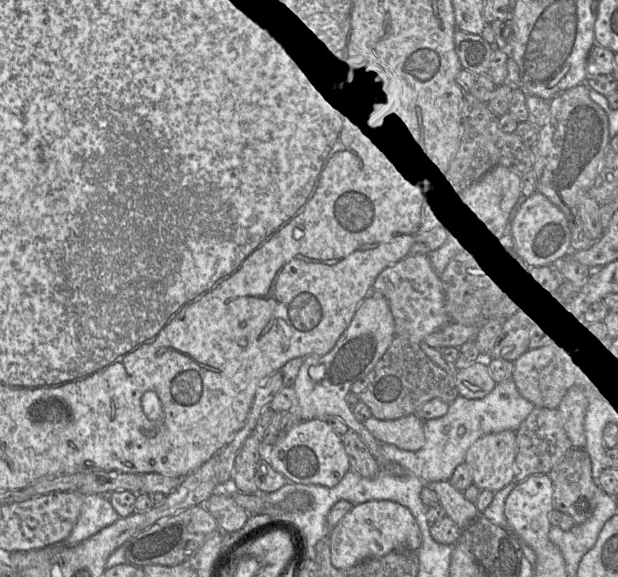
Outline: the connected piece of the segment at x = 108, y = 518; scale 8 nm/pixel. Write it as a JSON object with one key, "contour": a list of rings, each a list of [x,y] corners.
{"contour":[[[92,494],[84,497],[80,516],[67,539],[52,546],[72,546],[81,543],[100,530],[116,522],[120,516],[110,500],[102,495]]]}

